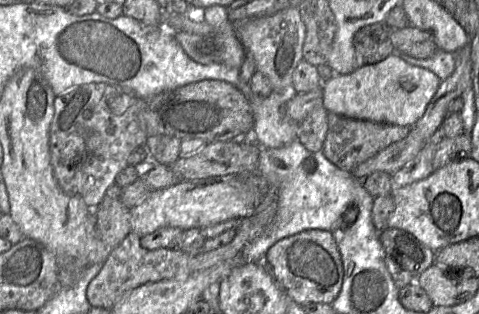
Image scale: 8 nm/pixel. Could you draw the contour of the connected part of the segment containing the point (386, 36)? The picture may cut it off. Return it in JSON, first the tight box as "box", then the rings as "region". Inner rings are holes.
{"box":[353,23,395,64],"region":[[[374,23],[355,33],[353,45],[361,64],[377,63],[395,52],[392,31],[385,23]]]}

